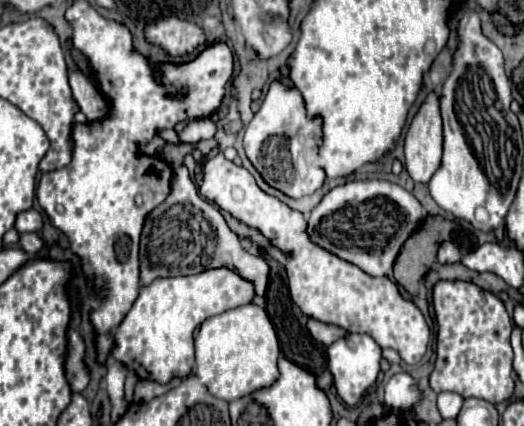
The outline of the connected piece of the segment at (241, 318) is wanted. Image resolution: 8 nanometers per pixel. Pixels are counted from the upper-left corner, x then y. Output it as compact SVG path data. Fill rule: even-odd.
M244 304L212 316L200 326L196 334L194 374L210 390L210 394L232 402L260 388L272 386L278 378L278 356L281 356L281 348L268 314L260 306Z

